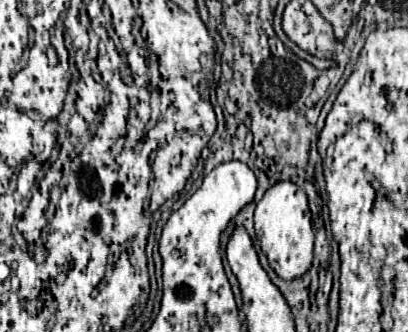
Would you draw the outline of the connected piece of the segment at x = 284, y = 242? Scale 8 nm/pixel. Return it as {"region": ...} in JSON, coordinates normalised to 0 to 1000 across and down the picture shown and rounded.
{"region":[[[713,545],[674,551],[625,630],[625,708],[664,810],[699,846],[748,828],[767,798],[767,684],[752,587]]]}

